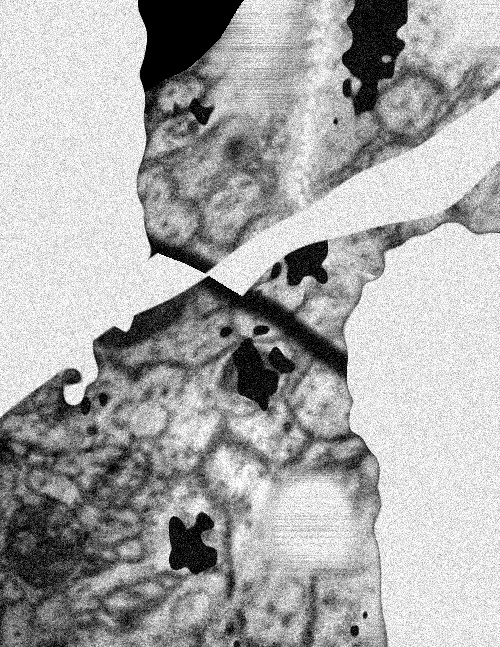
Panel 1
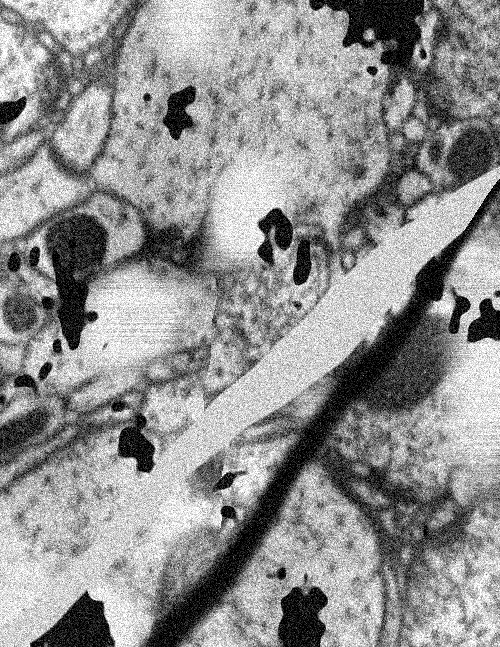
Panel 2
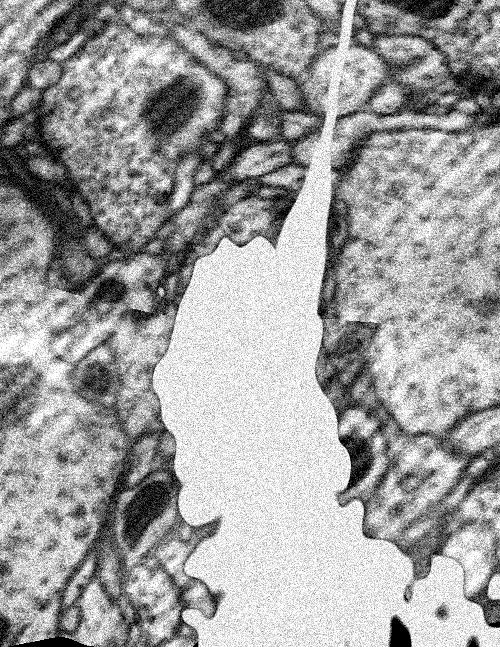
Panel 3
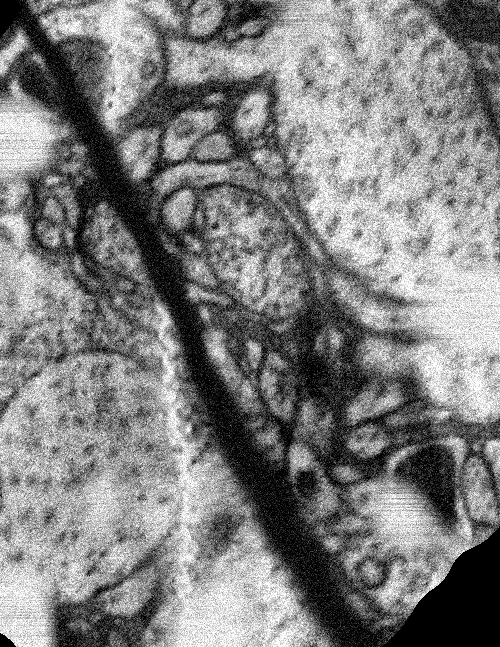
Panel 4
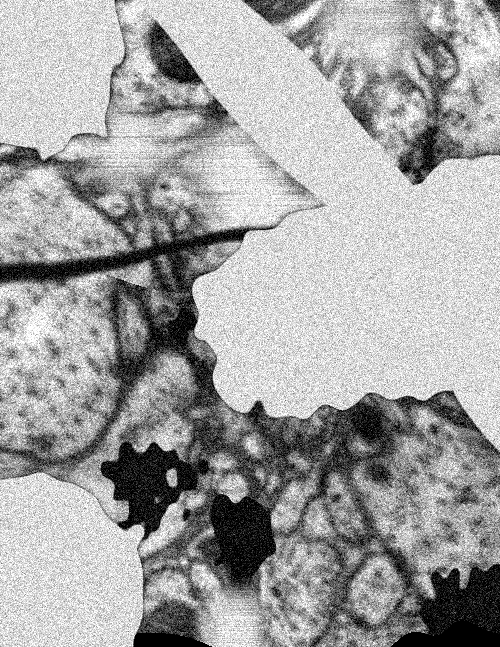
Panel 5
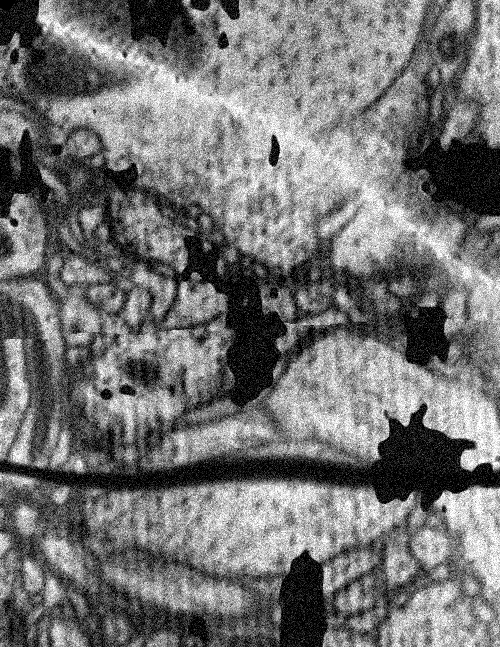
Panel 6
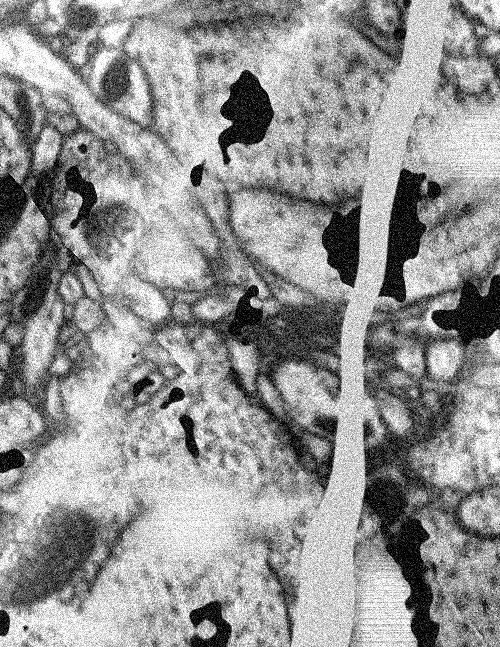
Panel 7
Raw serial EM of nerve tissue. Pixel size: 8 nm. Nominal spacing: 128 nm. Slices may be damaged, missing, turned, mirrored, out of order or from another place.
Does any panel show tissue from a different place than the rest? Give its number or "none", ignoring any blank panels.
1

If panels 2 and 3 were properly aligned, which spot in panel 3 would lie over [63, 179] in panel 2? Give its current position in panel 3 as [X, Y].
[411, 457]

